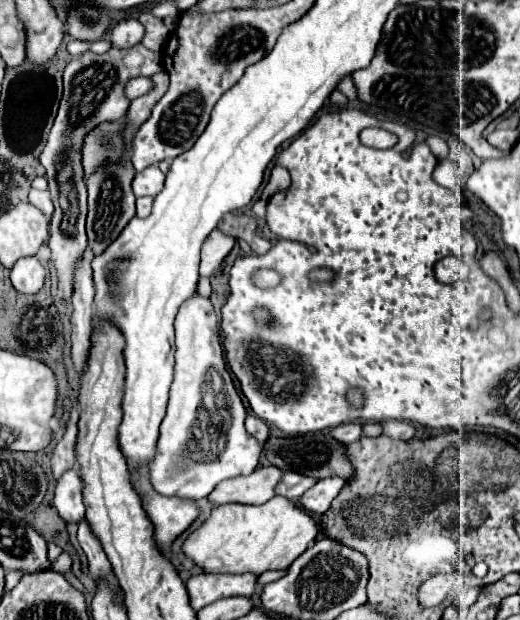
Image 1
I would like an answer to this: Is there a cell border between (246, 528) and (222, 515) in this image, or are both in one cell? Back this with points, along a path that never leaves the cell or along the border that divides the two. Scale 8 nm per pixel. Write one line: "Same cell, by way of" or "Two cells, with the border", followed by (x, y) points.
Same cell, by way of (233, 524)

